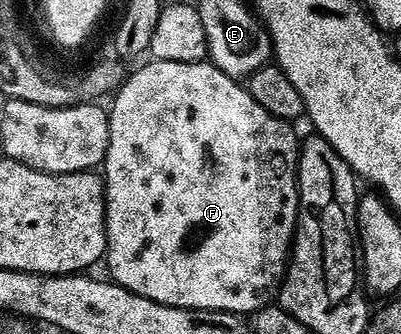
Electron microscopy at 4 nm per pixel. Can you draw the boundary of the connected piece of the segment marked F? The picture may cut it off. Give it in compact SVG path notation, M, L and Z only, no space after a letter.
M150 61L147 67L142 67L130 80L123 82L117 88L113 96L114 108L109 108L110 116L110 144L104 164L104 182L106 185L106 258L105 262L110 263L110 271L113 282L119 287L126 288L133 295L139 295L145 299L151 299L153 303L168 305L169 307L179 307L185 311L229 311L231 315L239 317L253 316L254 312L271 306L279 294L280 288L288 275L288 264L292 258L292 248L294 245L294 233L298 225L298 208L302 205L302 196L298 190L298 152L300 150L300 138L293 131L291 124L284 119L278 119L268 109L264 109L252 98L249 90L239 80L228 77L218 67L209 61L200 63L159 63Z

